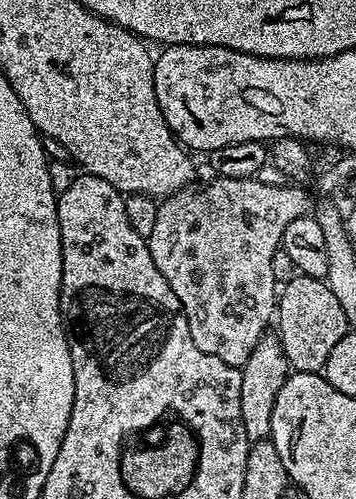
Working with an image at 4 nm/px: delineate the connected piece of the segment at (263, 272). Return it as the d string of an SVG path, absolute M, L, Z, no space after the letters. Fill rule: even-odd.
M215 176L213 180L208 182L203 189L187 187L181 189L178 193L174 193L171 197L165 198L156 211L156 224L148 239L148 244L150 254L160 271L160 275L164 275L164 279L168 279L168 287L172 287L172 291L176 291L176 299L180 299L182 310L188 319L188 331L192 331L192 343L196 343L196 347L200 347L200 351L205 351L207 355L216 355L216 359L224 359L224 363L241 367L248 359L248 355L252 355L256 343L260 343L260 339L267 336L269 329L266 328L269 325L271 328L272 318L276 313L276 282L272 275L272 255L276 255L276 251L282 244L284 227L288 227L288 223L292 223L292 219L307 216L312 209L312 200L310 201L309 195L305 193L307 192L305 188L293 183L269 185L258 181L255 176Z

